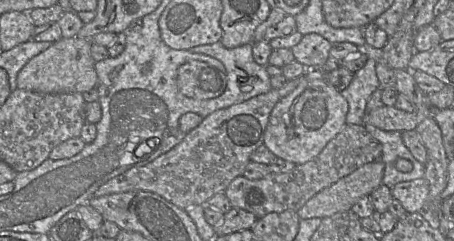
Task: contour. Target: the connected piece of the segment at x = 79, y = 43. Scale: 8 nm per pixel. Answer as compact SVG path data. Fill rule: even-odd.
M78 37L61 38L48 49L30 59L17 75L17 87L22 90L38 93L83 93L97 87L95 61L90 52L90 39Z

